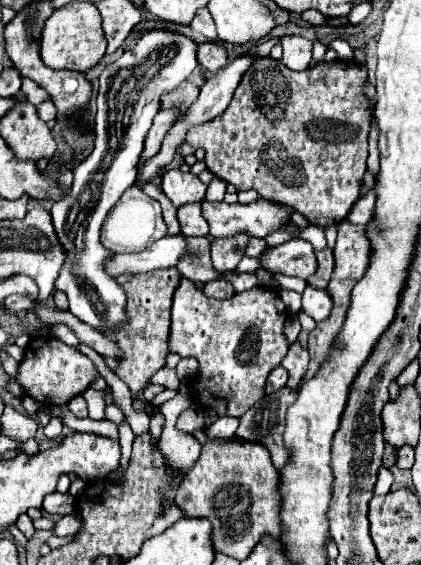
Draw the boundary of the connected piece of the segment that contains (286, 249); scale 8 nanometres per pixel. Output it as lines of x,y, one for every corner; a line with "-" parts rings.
287,241
277,247
267,247
259,257
259,269
307,279
317,269
315,251
307,241

